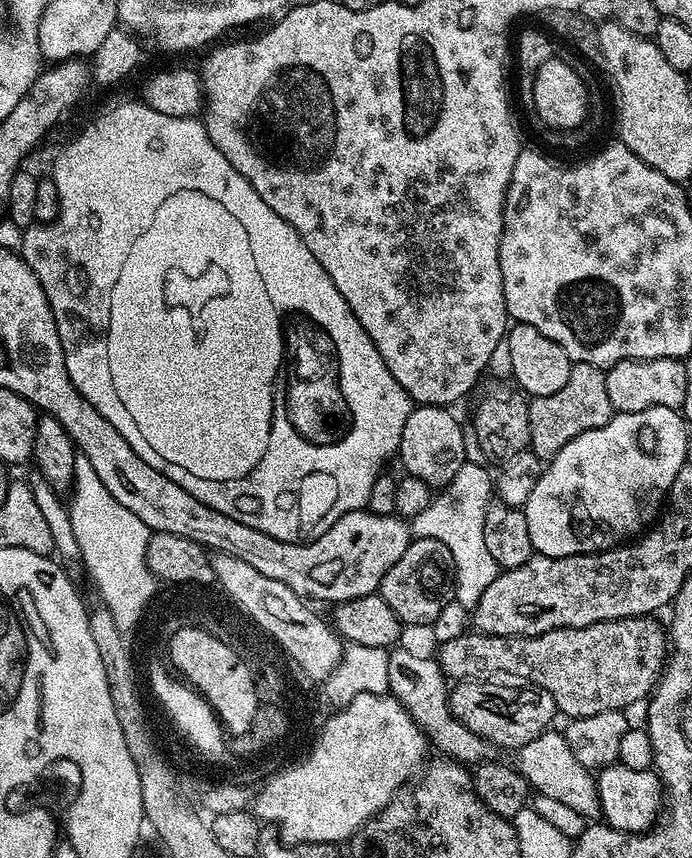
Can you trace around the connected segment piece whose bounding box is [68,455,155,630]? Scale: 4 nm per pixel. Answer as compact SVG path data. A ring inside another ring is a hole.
M77 455L74 462L71 496L68 513L70 526L74 526L74 538L78 538L80 564L96 583L100 591L99 601L108 608L118 630L131 627L136 616L140 615L140 607L148 598L152 589L151 580L155 577L146 562L146 546L152 532L142 518L130 514L130 510L126 510L126 506L117 502L114 494L102 486L94 466L90 466L82 455Z

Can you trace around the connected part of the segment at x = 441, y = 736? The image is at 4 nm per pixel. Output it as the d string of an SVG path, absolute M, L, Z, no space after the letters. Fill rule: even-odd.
M401 648L393 649L388 655L387 682L389 693L407 710L428 737L429 743L441 751L441 755L466 766L476 766L495 757L495 747L488 740L474 734L453 717L447 704L448 680L435 657L415 657Z

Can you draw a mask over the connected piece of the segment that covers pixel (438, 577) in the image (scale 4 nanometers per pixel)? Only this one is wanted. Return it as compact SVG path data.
M413 539L408 545L406 554L386 570L378 594L398 614L401 625L432 624L438 618L442 606L446 606L456 595L456 578L452 567L452 555L444 545L443 539Z

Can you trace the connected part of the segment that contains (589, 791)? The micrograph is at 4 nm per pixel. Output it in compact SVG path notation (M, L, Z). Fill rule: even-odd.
M549 730L542 733L538 738L517 749L515 756L516 769L520 776L526 778L533 793L557 799L585 818L600 816L600 799L595 775L578 762L576 752L566 742L561 731Z

